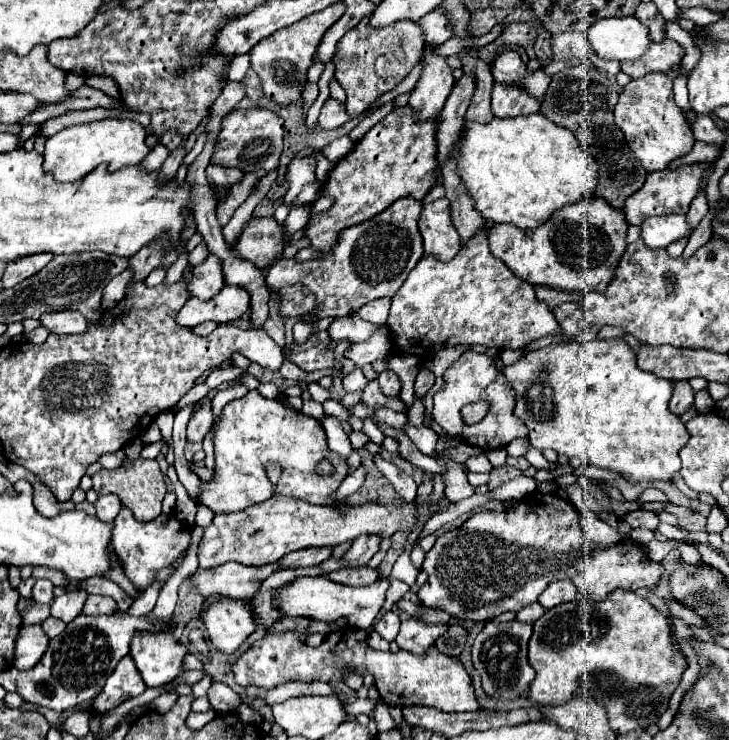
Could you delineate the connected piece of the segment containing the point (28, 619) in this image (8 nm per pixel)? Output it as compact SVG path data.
M31 605L25 613L23 613L23 625L33 625L33 623L43 623L51 613L49 605Z

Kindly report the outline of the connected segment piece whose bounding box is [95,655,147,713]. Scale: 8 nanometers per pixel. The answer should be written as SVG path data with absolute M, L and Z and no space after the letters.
M125 655L125 659L121 659L121 663L115 667L113 675L107 679L101 695L97 695L95 709L99 713L111 711L117 705L121 705L123 701L141 695L145 689L147 687L143 683L137 667L133 665L133 659L129 655Z

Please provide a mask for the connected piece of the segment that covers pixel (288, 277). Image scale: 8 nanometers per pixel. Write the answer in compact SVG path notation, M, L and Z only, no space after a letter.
M401 197L379 215L343 229L333 245L333 255L329 253L327 257L301 263L295 259L281 259L269 269L265 283L274 291L292 283L305 285L317 295L319 317L343 317L359 311L373 299L393 297L405 283L409 271L423 257L423 239L417 229L419 213L421 203L417 199Z

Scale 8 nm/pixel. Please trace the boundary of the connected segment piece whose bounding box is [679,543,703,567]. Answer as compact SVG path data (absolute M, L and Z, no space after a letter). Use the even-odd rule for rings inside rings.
M681 543L679 551L681 551L681 557L683 557L683 561L685 561L685 563L695 563L695 565L699 565L699 567L701 567L703 559L701 559L701 553L699 553L695 547Z

